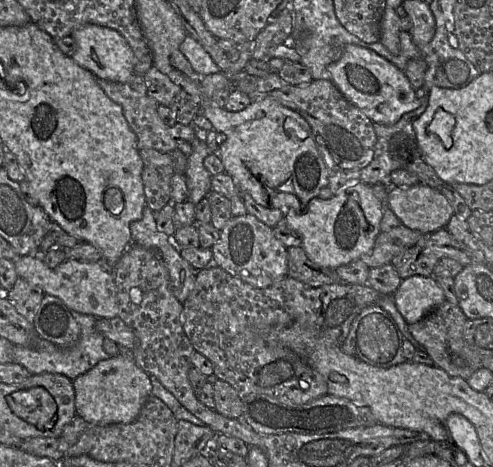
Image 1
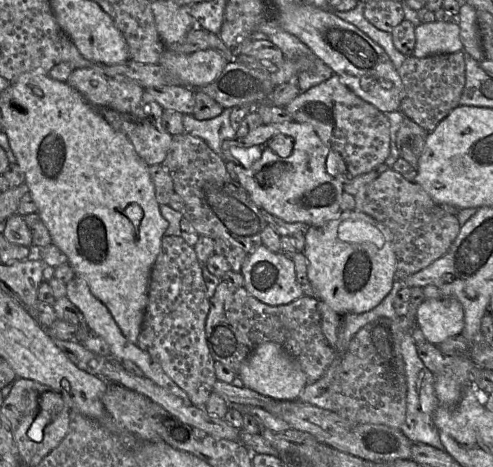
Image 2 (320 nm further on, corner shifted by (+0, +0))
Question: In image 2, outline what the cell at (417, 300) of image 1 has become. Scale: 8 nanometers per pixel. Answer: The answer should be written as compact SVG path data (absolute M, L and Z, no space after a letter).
M453 296L425 299L417 309L415 326L421 329L426 342L439 345L462 333L463 307Z

